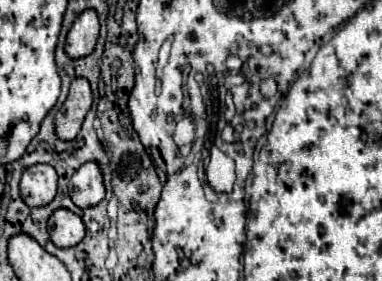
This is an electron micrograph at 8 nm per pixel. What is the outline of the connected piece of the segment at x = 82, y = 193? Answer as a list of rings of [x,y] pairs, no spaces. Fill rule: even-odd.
[[[94,161],[84,163],[68,183],[70,197],[76,207],[92,207],[104,199],[104,183],[102,173]]]

